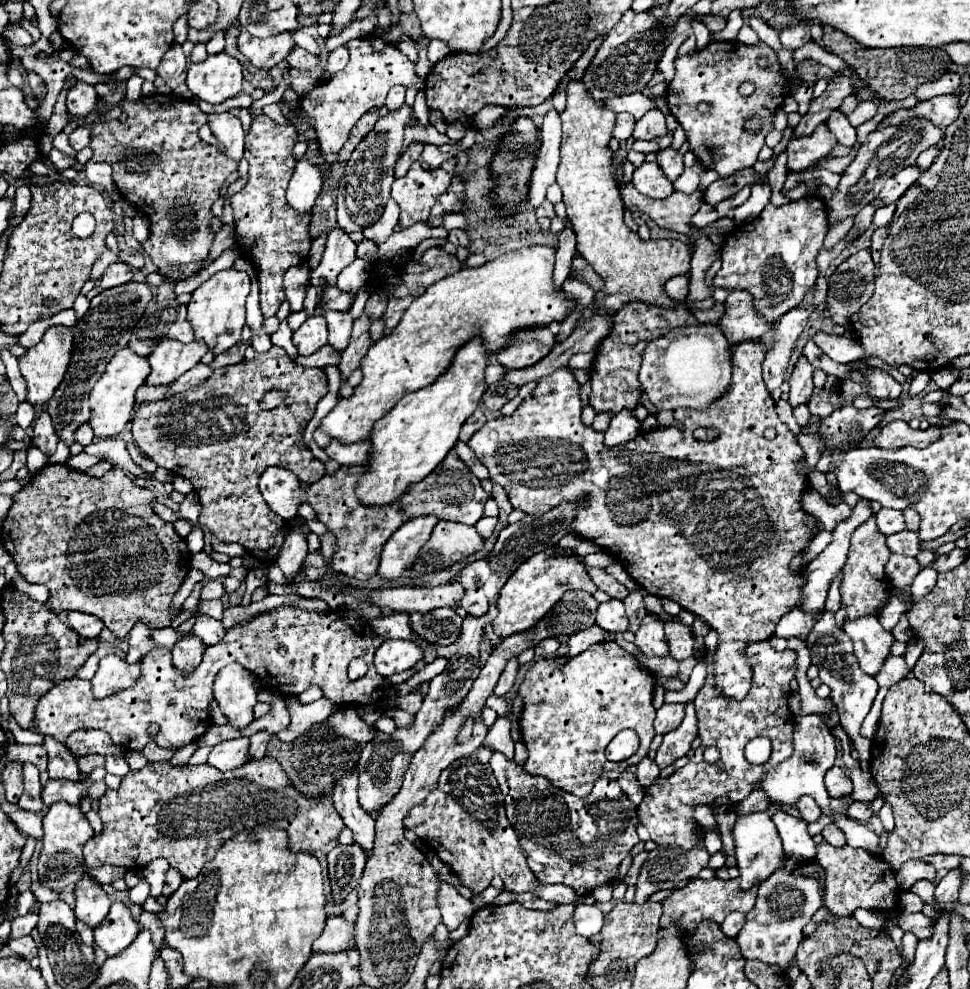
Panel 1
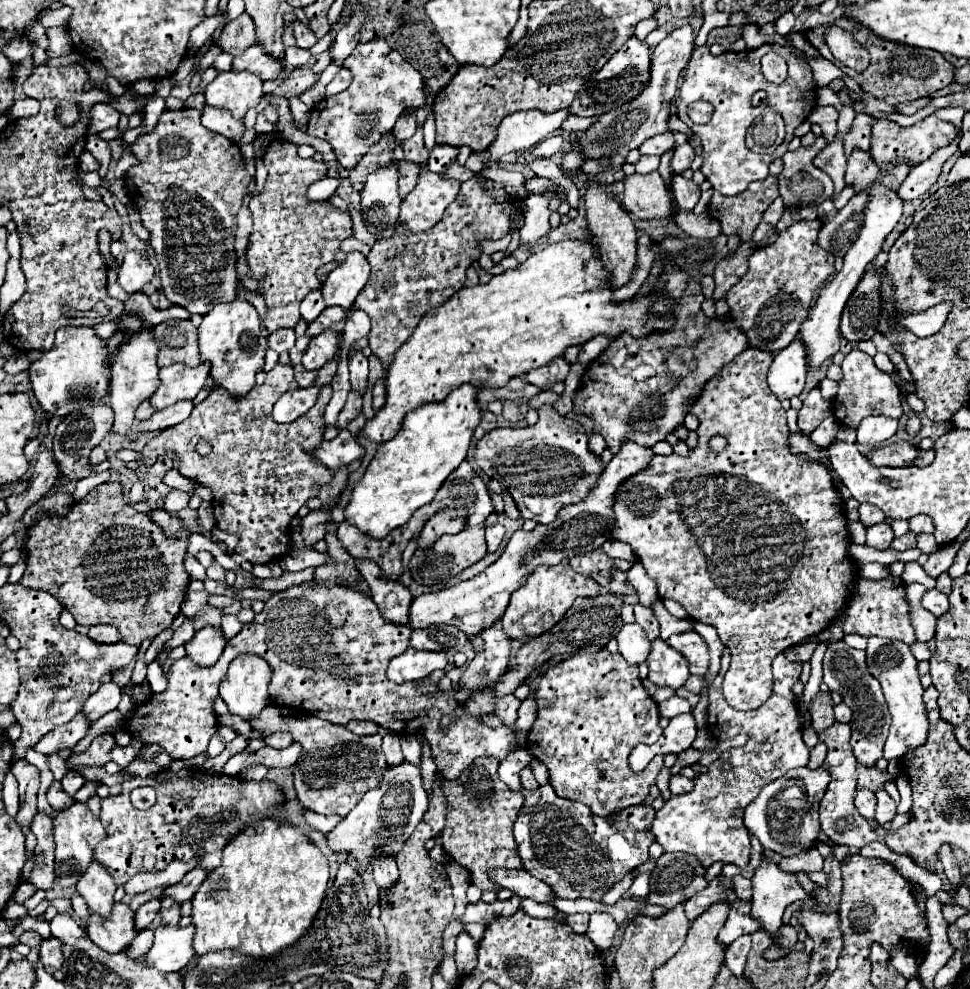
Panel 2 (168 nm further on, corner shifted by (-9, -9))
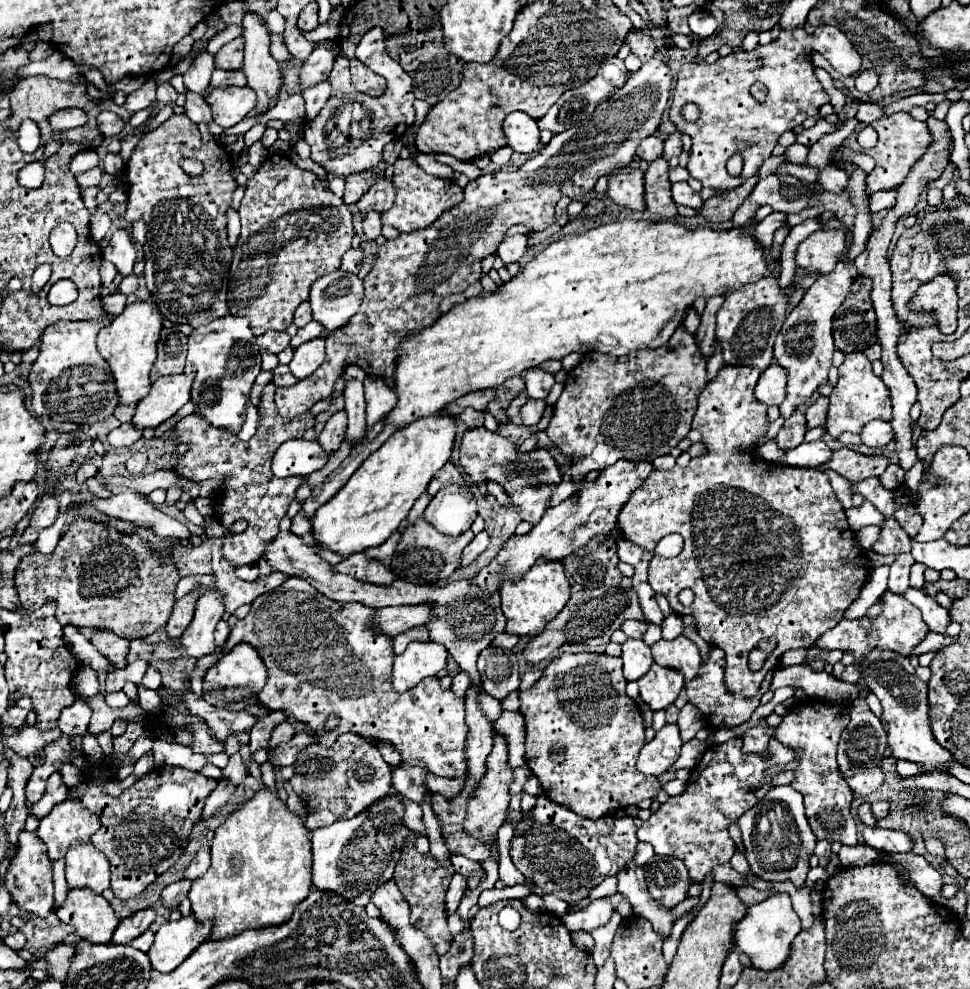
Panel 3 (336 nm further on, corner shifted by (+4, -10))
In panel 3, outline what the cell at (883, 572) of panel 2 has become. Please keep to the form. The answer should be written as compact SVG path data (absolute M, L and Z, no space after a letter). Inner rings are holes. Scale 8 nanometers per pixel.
M910 587L904 593L904 597L922 611L922 617L924 617L926 625L930 627L930 631L946 633L946 627L950 625L950 615L948 615L948 611L944 607L940 607L934 599L924 595L924 591L920 591L920 589Z

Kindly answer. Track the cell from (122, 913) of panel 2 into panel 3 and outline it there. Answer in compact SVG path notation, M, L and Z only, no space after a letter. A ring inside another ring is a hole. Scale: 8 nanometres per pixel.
M86 887L68 889L64 903L56 905L54 913L62 923L72 925L78 937L90 943L110 943L112 933L120 923L110 903Z

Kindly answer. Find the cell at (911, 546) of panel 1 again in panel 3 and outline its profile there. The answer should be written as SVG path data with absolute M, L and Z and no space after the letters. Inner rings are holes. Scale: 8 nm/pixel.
M888 517L882 523L878 541L870 549L878 555L900 555L912 549L912 539L906 535L906 531L902 531L902 527L894 517Z

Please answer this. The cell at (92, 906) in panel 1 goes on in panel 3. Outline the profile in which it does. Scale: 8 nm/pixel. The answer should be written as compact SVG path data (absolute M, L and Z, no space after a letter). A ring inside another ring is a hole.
M74 841L66 851L66 881L70 887L88 887L102 893L110 887L106 855L90 841Z

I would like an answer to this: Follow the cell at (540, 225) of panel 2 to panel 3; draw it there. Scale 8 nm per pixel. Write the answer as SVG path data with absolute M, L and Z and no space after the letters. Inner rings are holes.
M504 237L498 247L498 257L504 261L504 265L510 265L516 263L526 249L526 237Z

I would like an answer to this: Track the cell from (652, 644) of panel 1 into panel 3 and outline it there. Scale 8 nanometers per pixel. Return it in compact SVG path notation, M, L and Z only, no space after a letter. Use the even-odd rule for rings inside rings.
M654 663L654 667L638 681L640 697L652 711L668 709L684 687L684 677L678 671L670 671Z

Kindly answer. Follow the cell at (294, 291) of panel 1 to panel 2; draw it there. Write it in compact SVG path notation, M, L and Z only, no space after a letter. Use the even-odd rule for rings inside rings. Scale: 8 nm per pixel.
M315 290L315 292L309 292L303 302L301 302L301 316L305 322L313 322L325 308L325 302L321 298L321 292Z

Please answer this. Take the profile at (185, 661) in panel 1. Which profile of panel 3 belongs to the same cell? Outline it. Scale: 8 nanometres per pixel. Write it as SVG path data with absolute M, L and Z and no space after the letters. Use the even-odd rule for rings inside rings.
M204 589L204 593L196 601L194 619L180 637L180 647L184 655L200 659L216 649L212 633L222 615L224 615L222 593L218 589Z

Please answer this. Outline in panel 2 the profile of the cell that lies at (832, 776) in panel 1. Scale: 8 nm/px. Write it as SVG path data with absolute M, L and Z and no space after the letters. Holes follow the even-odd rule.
M857 788L855 790L855 796L853 796L853 802L855 802L855 808L857 808L857 812L863 816L863 818L867 818L867 820L871 820L873 818L873 814L875 814L875 794L871 792L871 790L865 790L865 788Z

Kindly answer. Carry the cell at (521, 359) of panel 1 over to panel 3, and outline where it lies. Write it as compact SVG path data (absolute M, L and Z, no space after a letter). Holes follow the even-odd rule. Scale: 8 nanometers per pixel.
M532 369L532 371L526 371L526 389L528 389L528 395L532 399L546 399L552 385L554 385L554 375L542 371L542 369Z

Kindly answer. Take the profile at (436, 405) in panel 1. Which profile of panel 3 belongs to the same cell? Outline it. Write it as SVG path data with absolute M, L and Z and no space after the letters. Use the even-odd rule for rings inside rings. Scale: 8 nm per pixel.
M450 415L422 417L396 431L374 451L350 481L324 503L312 517L314 543L342 555L344 559L382 545L408 517L416 499L426 491L430 479L448 463L456 437L456 423Z

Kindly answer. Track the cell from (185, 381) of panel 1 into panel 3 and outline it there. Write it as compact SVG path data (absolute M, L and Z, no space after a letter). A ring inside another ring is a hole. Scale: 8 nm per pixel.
M122 423L108 433L108 443L110 447L130 447L140 439L140 433L142 431L138 431L132 423Z

